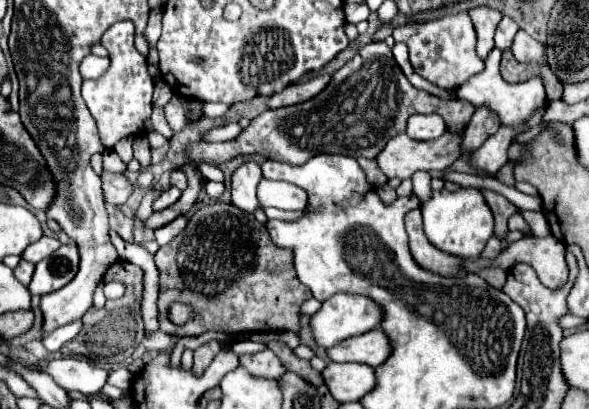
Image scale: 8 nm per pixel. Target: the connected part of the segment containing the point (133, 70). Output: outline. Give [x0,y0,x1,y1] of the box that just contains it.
[83,21,153,149]

